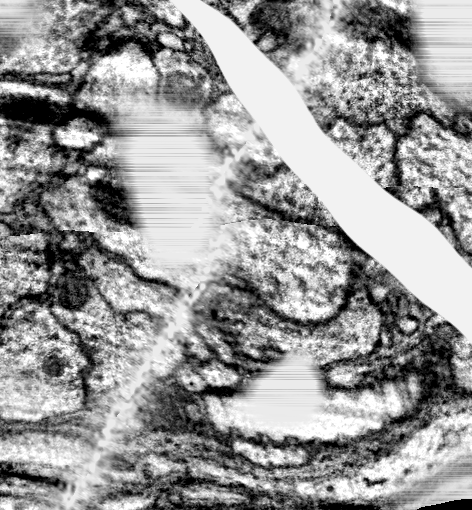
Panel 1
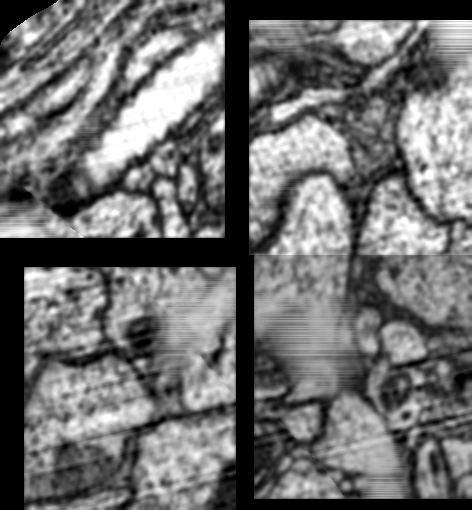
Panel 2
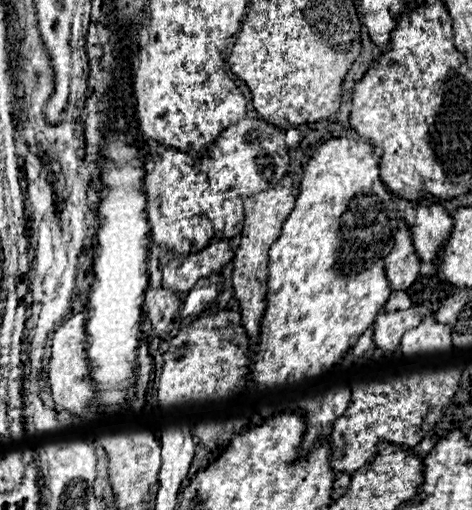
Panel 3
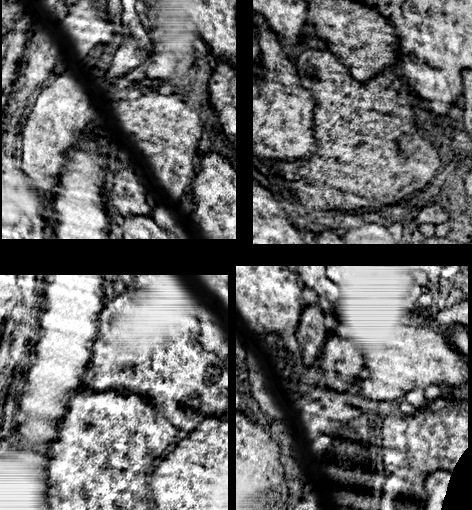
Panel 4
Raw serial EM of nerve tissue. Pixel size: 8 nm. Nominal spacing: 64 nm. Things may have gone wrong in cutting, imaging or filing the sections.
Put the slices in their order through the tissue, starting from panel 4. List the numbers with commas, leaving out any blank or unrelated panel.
4, 3, 2, 1

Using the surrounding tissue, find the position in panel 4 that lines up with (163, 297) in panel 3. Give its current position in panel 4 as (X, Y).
(129, 213)

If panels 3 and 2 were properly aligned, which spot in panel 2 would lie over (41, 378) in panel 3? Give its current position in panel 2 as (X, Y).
(152, 18)

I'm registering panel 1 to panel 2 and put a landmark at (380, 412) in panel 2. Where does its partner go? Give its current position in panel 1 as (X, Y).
(159, 78)

